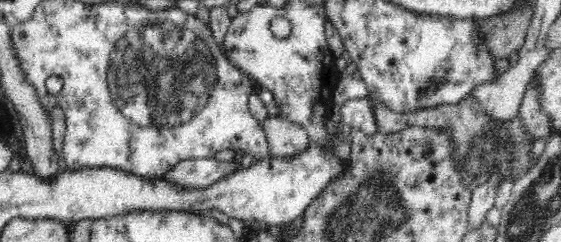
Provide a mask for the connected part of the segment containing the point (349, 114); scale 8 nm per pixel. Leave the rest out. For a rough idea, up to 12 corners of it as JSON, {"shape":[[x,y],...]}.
{"shape":[[367,98],[345,101],[334,116],[351,128],[378,128]]}

